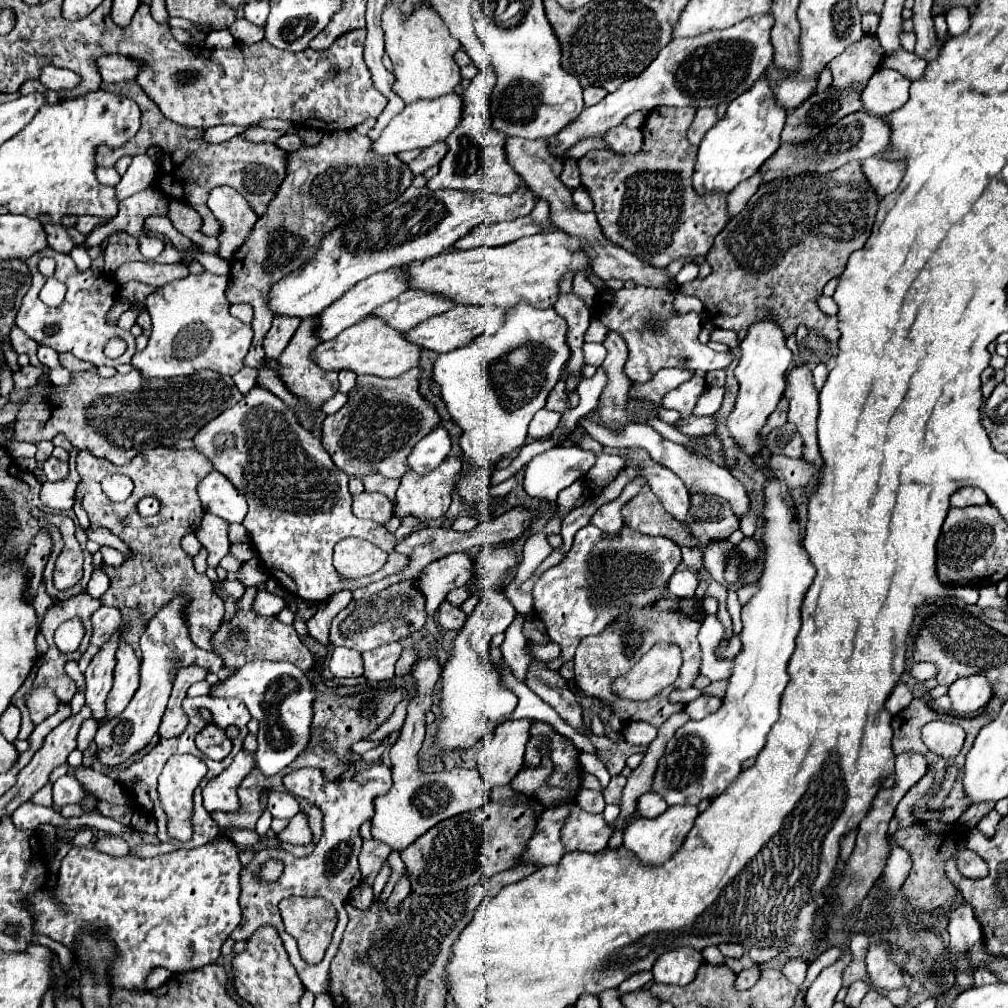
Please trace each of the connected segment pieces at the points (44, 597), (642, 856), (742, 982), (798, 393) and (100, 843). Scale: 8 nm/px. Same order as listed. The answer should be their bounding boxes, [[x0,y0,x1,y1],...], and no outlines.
[[33,581,53,622],[623,806,699,866],[735,968,761,990],[785,364,823,472],[95,836,129,856]]

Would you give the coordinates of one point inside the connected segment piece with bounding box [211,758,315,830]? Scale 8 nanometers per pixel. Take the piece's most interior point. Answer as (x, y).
(250, 791)

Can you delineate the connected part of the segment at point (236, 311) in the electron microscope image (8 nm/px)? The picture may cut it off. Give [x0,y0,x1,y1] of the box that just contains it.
[231,304,253,324]

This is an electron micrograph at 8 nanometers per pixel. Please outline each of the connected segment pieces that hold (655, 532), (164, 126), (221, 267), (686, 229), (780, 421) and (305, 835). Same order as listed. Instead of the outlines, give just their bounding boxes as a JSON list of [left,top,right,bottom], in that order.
[[621,484,739,546],[95,80,285,236],[197,252,229,276],[577,108,727,268],[761,398,787,438],[279,812,311,844]]

